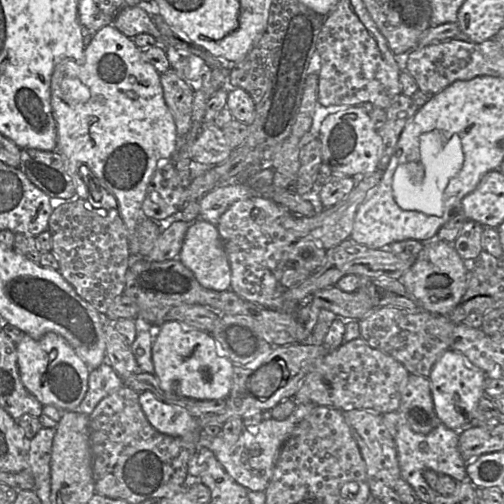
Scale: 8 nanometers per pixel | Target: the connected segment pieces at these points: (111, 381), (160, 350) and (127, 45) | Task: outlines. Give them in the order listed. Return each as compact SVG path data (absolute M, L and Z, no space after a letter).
M106 358L104 363L90 371L88 389L77 412L79 411L89 416L105 397L111 395L123 386L123 379L110 366Z
M164 321L152 345L154 375L165 394L197 400L226 399L231 390L233 363L210 333L178 321Z
M108 25L96 32L91 43L84 49L82 63L64 60L56 65L50 91L51 107L57 127L56 151L65 162L66 170L75 185L77 198L86 204L89 203L92 208L101 209L101 199L91 198L90 186L87 187L80 174L80 168L87 166L117 201L119 215L128 233L130 267L137 259L143 258L134 254L139 252L137 225L140 220L146 218L142 215L142 203L148 184L156 168L171 159L179 138L173 117L164 100L160 74L131 39L113 25Z

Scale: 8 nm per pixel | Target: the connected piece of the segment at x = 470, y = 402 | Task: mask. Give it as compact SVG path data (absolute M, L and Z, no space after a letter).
M452 349L445 351L433 366L428 376L434 409L441 422L454 431L470 425L473 412L484 392L486 374L471 363L462 353Z

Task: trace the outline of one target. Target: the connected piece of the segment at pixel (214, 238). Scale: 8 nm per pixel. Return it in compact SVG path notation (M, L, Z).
M203 219L193 221L186 232L178 259L193 272L204 288L214 291L230 289L230 264L216 226Z

